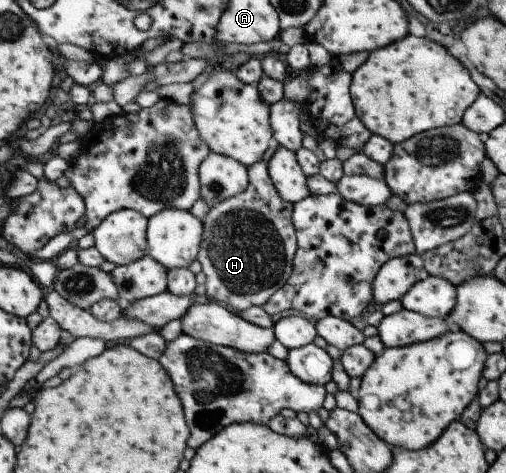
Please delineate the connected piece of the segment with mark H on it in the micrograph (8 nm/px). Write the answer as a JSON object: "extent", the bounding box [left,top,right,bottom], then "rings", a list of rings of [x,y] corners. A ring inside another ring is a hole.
{"extent":[195,161,296,314],"rings":[[[258,161],[247,167],[247,186],[242,193],[209,207],[201,219],[202,241],[195,257],[205,277],[205,294],[239,314],[246,308],[261,306],[286,283],[296,249],[295,229],[291,222],[293,204],[284,201],[274,189],[267,172],[267,163]]]}

